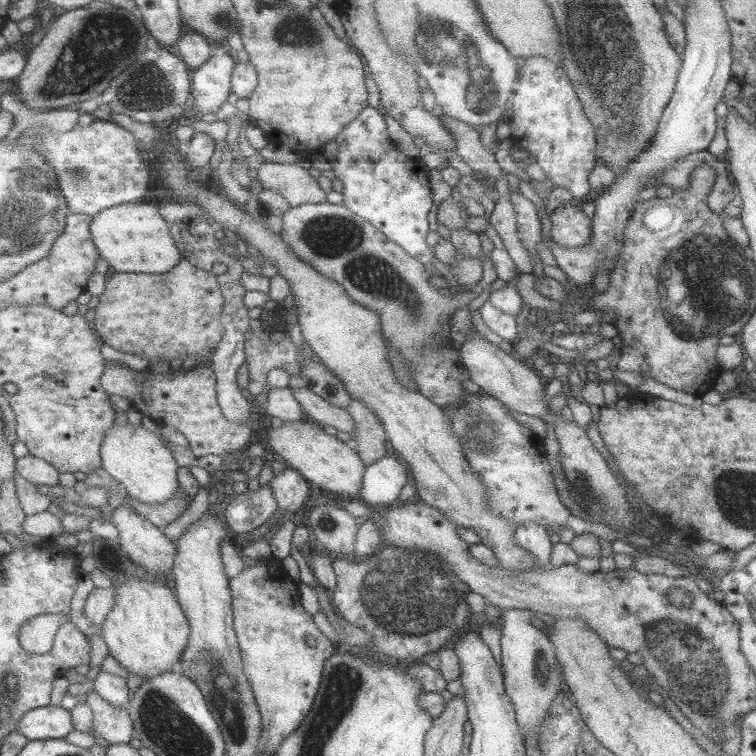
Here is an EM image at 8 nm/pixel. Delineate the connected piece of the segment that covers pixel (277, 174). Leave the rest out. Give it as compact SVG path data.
M265 161L257 168L254 174L262 188L271 189L283 194L291 203L291 208L307 203L327 202L327 192L321 188L317 178L311 176L308 169L301 168L297 164Z

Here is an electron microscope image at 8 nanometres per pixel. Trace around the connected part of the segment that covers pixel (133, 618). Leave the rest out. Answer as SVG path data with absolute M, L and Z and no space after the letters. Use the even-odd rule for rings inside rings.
M138 573L135 578L115 586L117 588L117 603L115 603L113 611L107 615L107 620L103 626L103 639L107 644L108 652L119 660L129 673L138 674L147 680L179 669L183 653L190 643L191 625L189 624L189 617L183 611L182 604L179 603L175 589L162 583L159 584L159 582L142 580L141 577Z

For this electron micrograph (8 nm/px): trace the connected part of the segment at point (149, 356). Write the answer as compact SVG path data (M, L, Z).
M185 258L165 274L116 272L106 281L106 290L99 298L94 322L102 341L117 351L147 359L148 363L157 363L161 359L170 363L175 359L194 357L197 366L211 365L210 359L223 341L222 313L226 301L222 287L214 273Z

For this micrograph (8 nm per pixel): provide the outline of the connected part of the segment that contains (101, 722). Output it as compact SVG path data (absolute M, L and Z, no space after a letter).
M92 689L85 700L93 708L95 716L95 735L110 744L129 744L135 737L136 728L130 710L105 700L97 690Z

